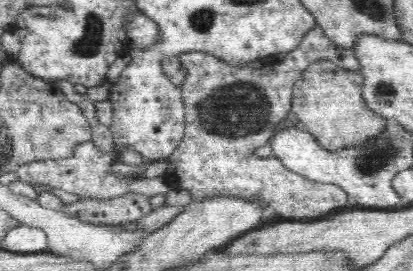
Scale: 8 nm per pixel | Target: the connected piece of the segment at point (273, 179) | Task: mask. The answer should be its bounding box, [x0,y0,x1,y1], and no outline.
[167,25,360,219]

